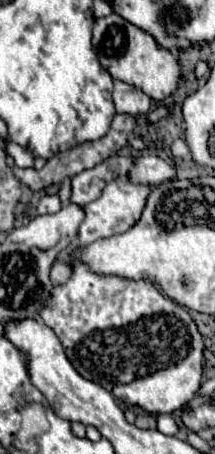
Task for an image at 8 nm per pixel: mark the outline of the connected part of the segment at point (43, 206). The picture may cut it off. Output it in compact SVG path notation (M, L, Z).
M43 195L39 199L39 205L37 205L37 213L39 215L45 215L45 213L57 213L61 209L61 201L57 195Z

